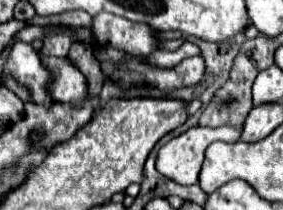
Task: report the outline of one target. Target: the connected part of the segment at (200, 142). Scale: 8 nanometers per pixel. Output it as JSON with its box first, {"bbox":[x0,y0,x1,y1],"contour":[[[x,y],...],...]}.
{"bbox":[157,126,241,184],"contour":[[[223,126],[223,128],[189,128],[187,132],[171,138],[157,154],[157,170],[179,182],[179,184],[197,184],[199,172],[203,166],[205,150],[209,144],[223,140],[223,142],[237,142],[241,136],[239,128]]]}

